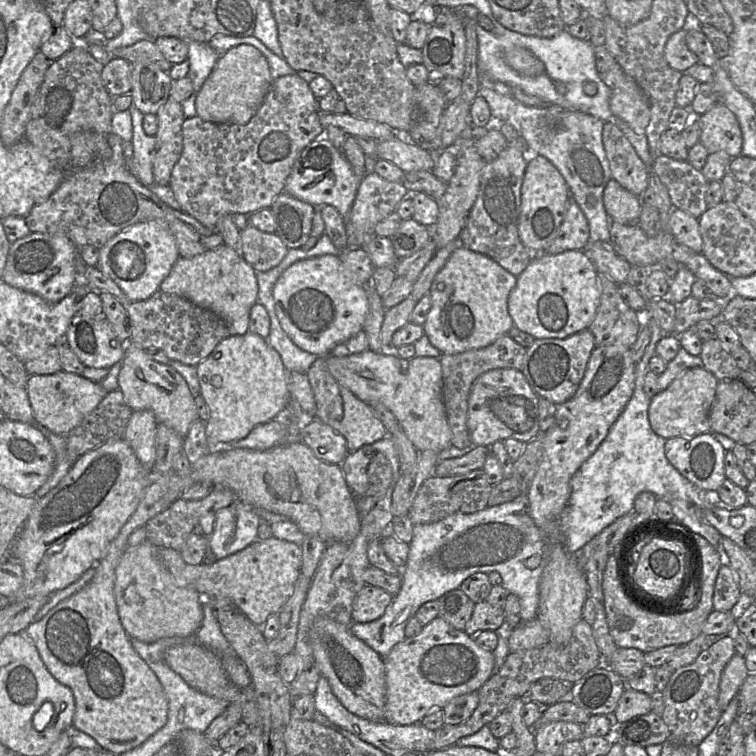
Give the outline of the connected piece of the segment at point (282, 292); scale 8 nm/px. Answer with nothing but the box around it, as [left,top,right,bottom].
[273,255,369,357]

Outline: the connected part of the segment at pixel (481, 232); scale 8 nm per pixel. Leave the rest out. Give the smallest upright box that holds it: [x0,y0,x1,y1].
[459,138,534,277]

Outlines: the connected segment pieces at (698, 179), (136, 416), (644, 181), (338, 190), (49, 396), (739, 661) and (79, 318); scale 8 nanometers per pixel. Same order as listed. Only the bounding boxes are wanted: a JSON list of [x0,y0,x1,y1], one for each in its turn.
[[651,154,709,218],[123,410,158,470],[602,122,649,195],[284,137,362,218],[26,370,108,435],[718,653,749,712],[65,290,126,369]]

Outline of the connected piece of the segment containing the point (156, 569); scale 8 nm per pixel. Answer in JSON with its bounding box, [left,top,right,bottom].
[114,540,203,643]

